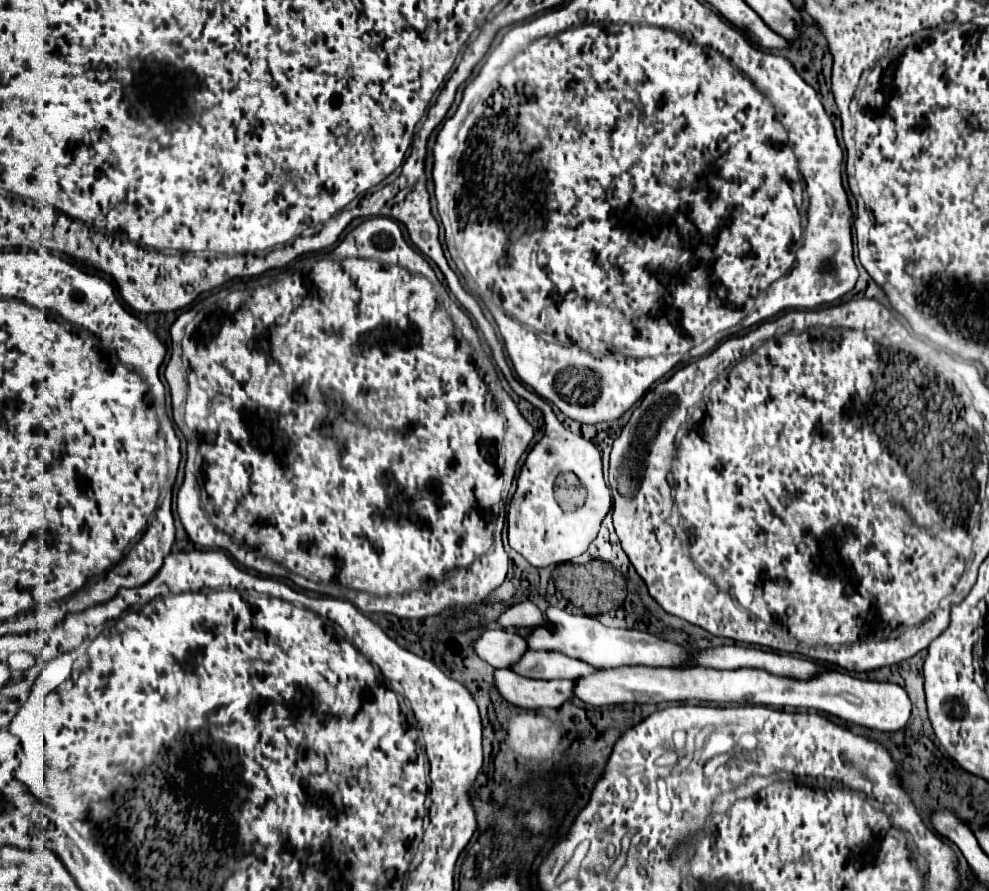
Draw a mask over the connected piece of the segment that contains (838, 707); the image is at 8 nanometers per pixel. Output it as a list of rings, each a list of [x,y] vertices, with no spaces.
[[[615,667],[597,669],[591,677],[575,679],[575,697],[591,707],[619,705],[619,703],[661,703],[661,701],[685,701],[701,699],[713,703],[751,703],[751,705],[771,705],[771,707],[797,707],[815,709],[857,723],[877,731],[899,731],[909,715],[911,701],[903,687],[895,683],[863,681],[839,671],[819,671],[811,679],[793,679],[785,675],[767,673],[765,669],[737,669],[737,671],[717,671],[717,669],[651,669],[651,667]]]

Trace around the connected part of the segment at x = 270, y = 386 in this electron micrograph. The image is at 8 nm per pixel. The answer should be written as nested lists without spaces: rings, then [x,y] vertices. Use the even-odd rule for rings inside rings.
[[[371,217],[349,231],[331,253],[303,257],[283,279],[273,279],[265,287],[257,285],[257,281],[241,283],[237,289],[223,287],[203,299],[201,311],[192,307],[182,312],[171,326],[172,353],[165,379],[171,387],[173,419],[189,443],[185,481],[177,495],[179,519],[193,543],[223,549],[247,569],[255,569],[269,577],[285,577],[301,589],[347,599],[363,613],[391,613],[405,619],[425,619],[451,609],[475,611],[487,603],[491,591],[499,587],[507,575],[509,557],[503,549],[501,536],[506,515],[499,515],[503,507],[505,473],[511,476],[508,478],[513,478],[515,465],[533,439],[533,427],[497,383],[497,375],[487,373],[497,371],[497,367],[493,365],[491,355],[483,349],[471,319],[450,297],[425,257],[403,239],[397,221]],[[379,261],[395,265],[383,265]],[[191,385],[207,387],[193,391],[189,389]],[[505,467],[509,472],[503,473]]]

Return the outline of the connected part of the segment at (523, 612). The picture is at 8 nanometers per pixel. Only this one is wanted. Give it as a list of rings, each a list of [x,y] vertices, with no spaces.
[[[526,600],[507,609],[503,615],[499,615],[497,623],[501,627],[527,627],[527,629],[533,629],[533,627],[539,627],[543,623],[543,613],[539,611],[537,605],[530,600]]]

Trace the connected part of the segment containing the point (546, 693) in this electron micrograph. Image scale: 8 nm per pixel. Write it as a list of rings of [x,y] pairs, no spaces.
[[[495,669],[495,689],[501,693],[501,697],[521,709],[541,709],[541,707],[561,707],[569,697],[573,689],[573,681],[537,681],[527,679],[511,669]]]

